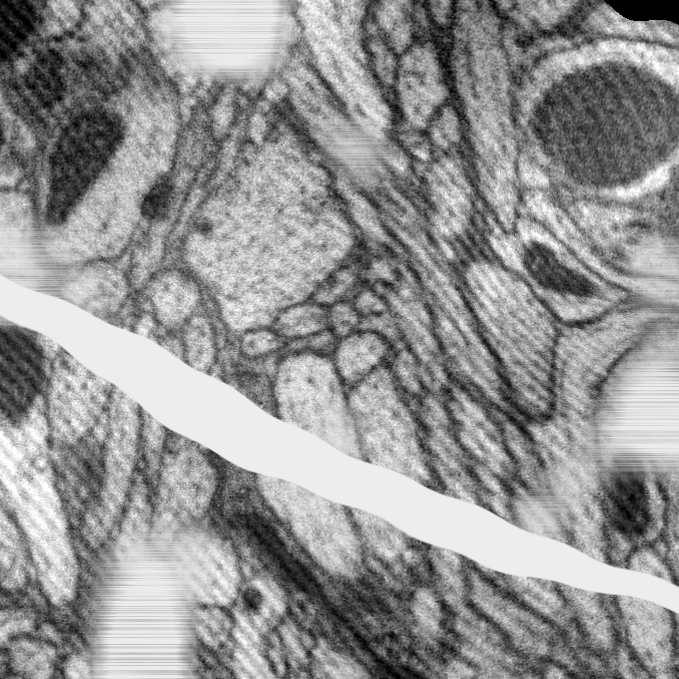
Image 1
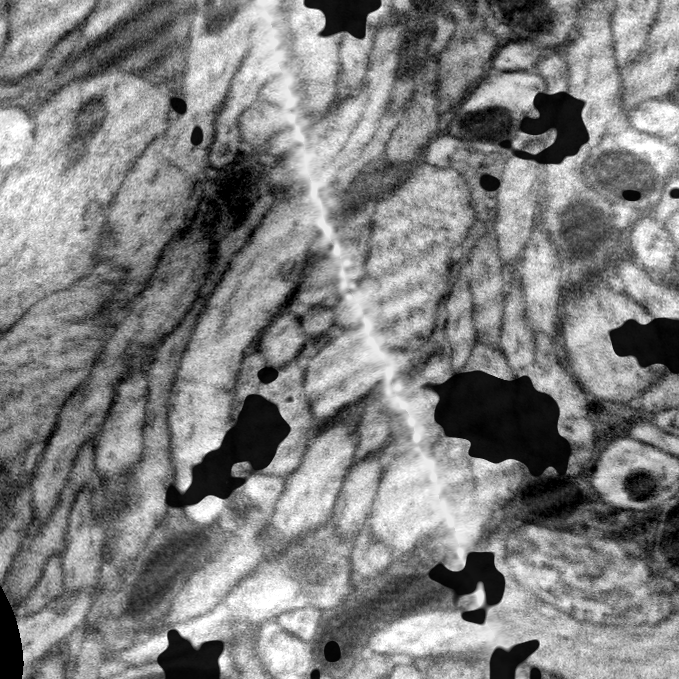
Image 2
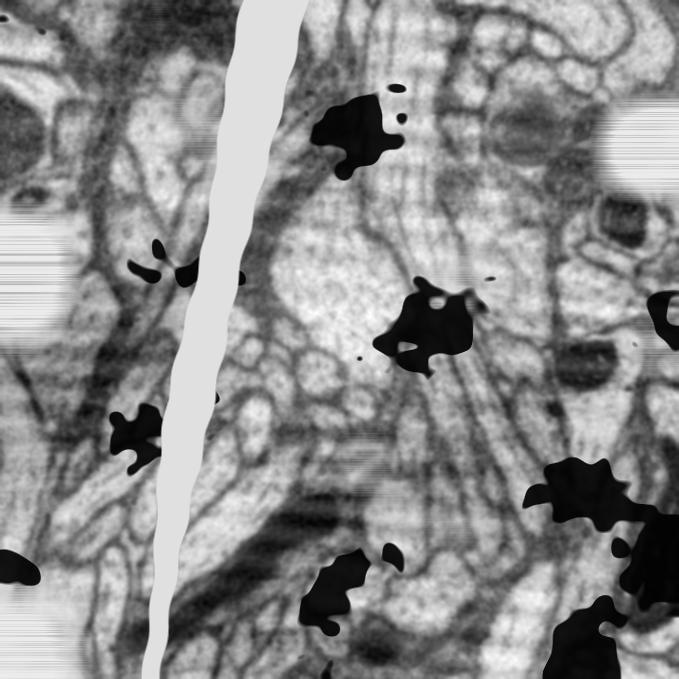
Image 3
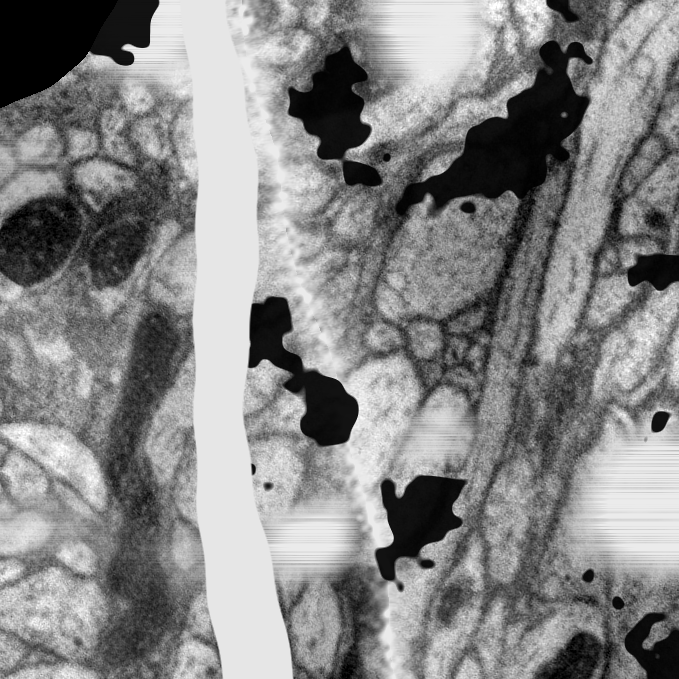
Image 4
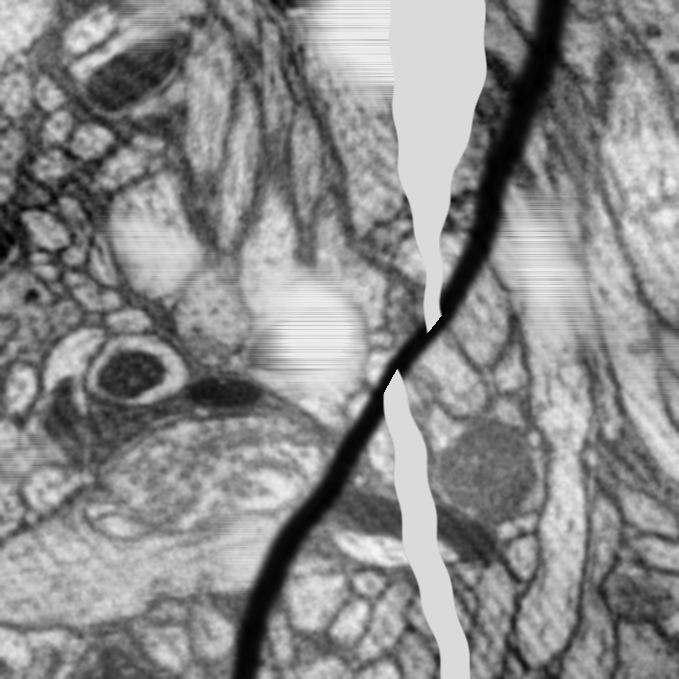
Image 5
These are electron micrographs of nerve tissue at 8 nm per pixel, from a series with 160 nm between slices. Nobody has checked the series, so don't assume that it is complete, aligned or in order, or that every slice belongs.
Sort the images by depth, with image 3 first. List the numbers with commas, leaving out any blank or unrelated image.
3, 1, 4, 2, 5

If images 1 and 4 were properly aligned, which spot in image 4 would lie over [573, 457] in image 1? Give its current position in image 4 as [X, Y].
[530, 611]

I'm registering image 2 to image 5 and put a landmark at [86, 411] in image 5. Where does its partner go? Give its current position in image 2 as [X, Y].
[669, 507]

